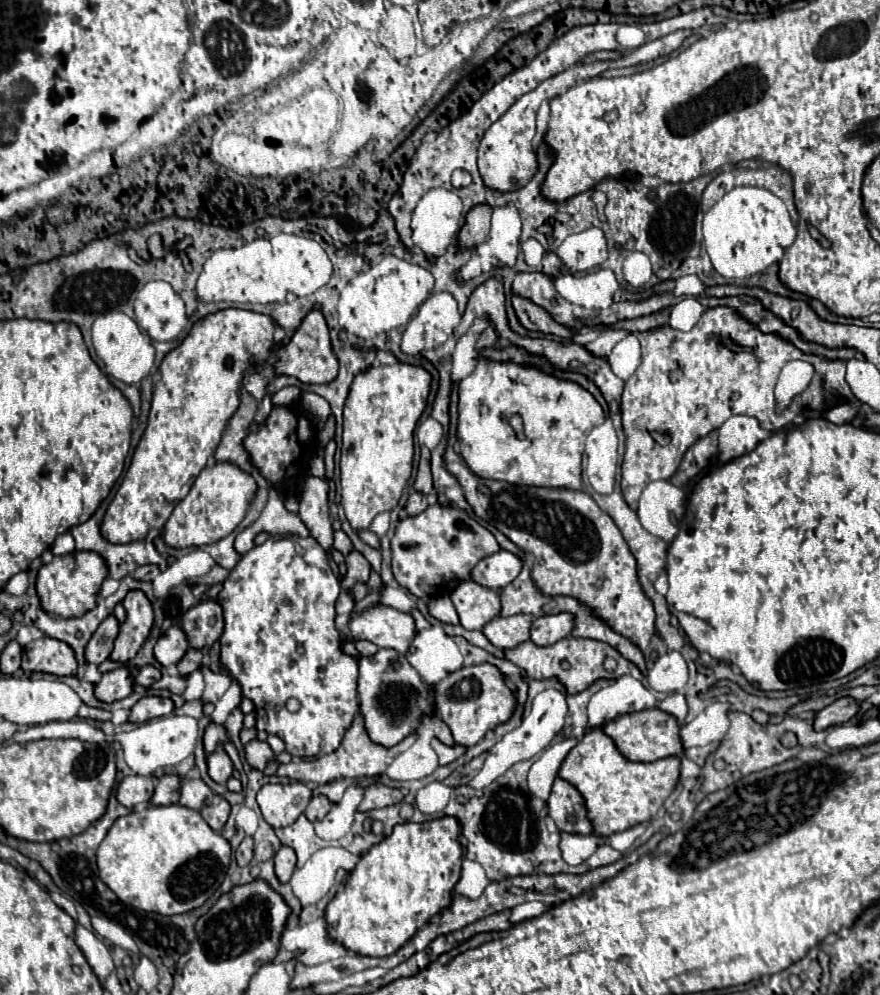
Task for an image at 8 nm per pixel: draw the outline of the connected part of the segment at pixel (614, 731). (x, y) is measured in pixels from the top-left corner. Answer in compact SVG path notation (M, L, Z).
M647 708L641 712L633 712L633 714L623 714L611 722L607 722L603 726L603 730L607 736L611 736L615 740L619 752L633 762L653 762L659 758L683 754L683 744L681 744L681 736L679 736L681 726L679 726L677 718L659 708Z

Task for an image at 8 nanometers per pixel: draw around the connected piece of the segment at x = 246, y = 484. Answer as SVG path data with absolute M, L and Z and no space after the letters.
M217 462L213 466L203 468L189 494L175 506L173 514L169 516L163 528L165 542L173 548L189 548L189 546L213 544L229 536L245 518L255 492L257 482L237 464Z

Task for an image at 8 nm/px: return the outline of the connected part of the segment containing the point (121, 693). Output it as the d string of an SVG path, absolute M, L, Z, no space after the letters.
M125 666L105 672L101 682L95 686L95 696L101 702L115 702L129 696L131 692L133 692L133 676Z

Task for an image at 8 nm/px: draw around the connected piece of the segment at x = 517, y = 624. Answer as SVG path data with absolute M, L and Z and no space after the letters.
M517 614L517 616L495 616L485 628L483 634L487 640L497 648L515 648L517 644L529 640L529 628L531 628L533 616L529 614Z

